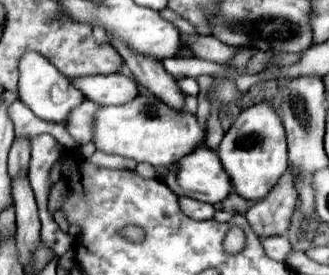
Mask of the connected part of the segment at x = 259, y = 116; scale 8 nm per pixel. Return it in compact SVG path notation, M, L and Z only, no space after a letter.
M256 103L244 109L228 133L224 135L218 155L226 173L234 181L234 189L244 199L262 199L276 185L276 181L288 169L288 151L284 125L278 111L270 103Z

